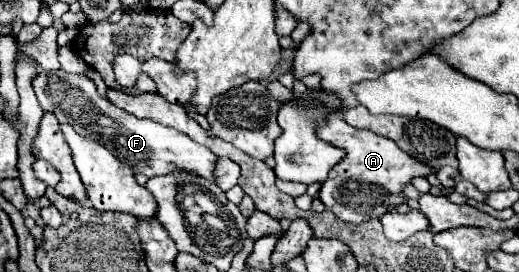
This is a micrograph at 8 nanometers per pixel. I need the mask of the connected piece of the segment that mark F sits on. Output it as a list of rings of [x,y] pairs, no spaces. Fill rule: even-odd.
[[[42,70],[34,82],[32,82],[38,102],[46,112],[52,112],[58,122],[68,122],[80,132],[82,136],[88,136],[90,140],[96,140],[98,144],[104,144],[104,148],[112,150],[112,154],[128,164],[134,174],[144,174],[148,178],[168,174],[174,170],[188,170],[196,172],[198,176],[204,176],[208,180],[214,180],[212,168],[216,162],[216,156],[204,148],[202,144],[190,140],[188,136],[162,126],[152,120],[136,118],[118,106],[110,104],[106,98],[102,98],[96,92],[96,84],[84,76],[84,74],[68,74],[64,70]]]

